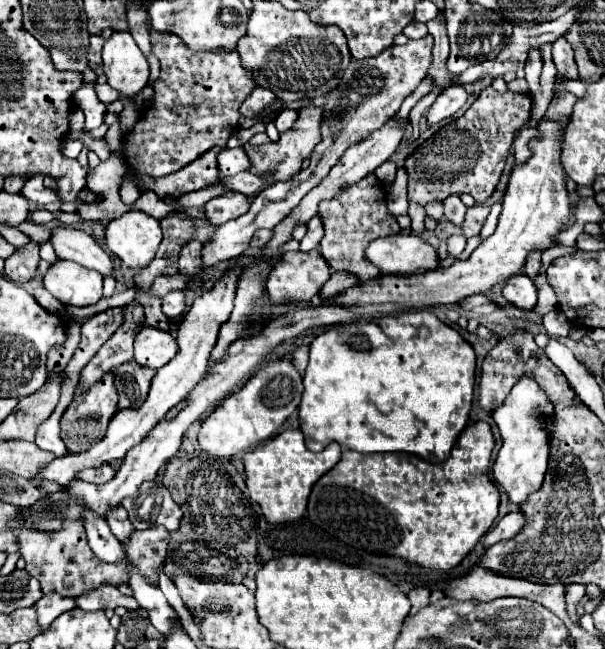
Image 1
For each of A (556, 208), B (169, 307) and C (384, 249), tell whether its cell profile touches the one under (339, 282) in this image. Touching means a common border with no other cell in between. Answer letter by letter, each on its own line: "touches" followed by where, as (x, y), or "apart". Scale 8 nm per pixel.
A: touches (341, 292)
B: apart
C: apart

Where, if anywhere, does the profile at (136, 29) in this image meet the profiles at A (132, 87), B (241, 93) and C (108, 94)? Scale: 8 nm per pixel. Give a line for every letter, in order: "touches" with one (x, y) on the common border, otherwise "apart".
A: touches (136, 43)
B: touches (148, 33)
C: apart

